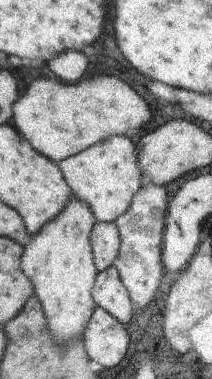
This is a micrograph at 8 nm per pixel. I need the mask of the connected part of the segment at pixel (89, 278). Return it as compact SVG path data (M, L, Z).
M72 195L66 208L24 243L21 256L22 272L34 286L34 294L40 300L48 330L56 344L70 342L76 338L82 339L86 324L97 307L92 298L97 268L90 240L95 221L90 206Z

